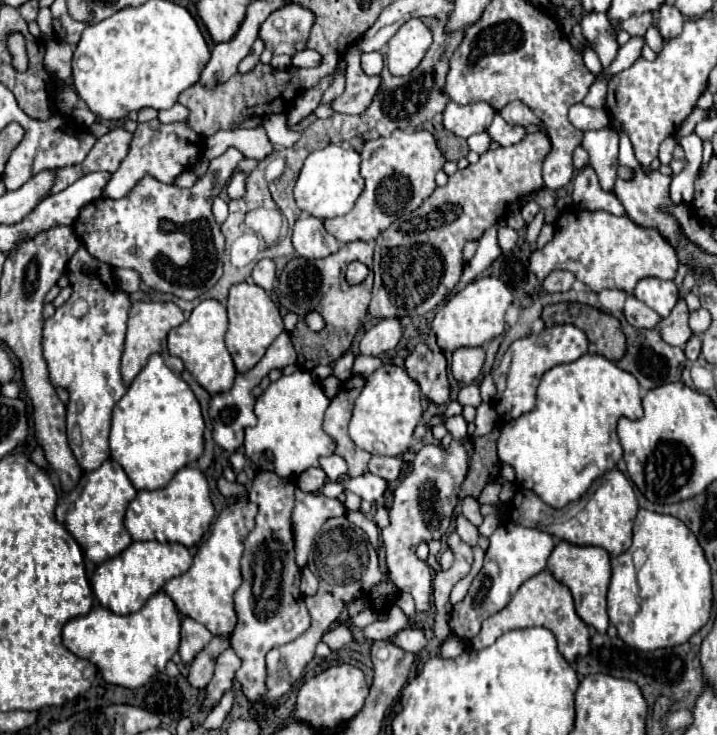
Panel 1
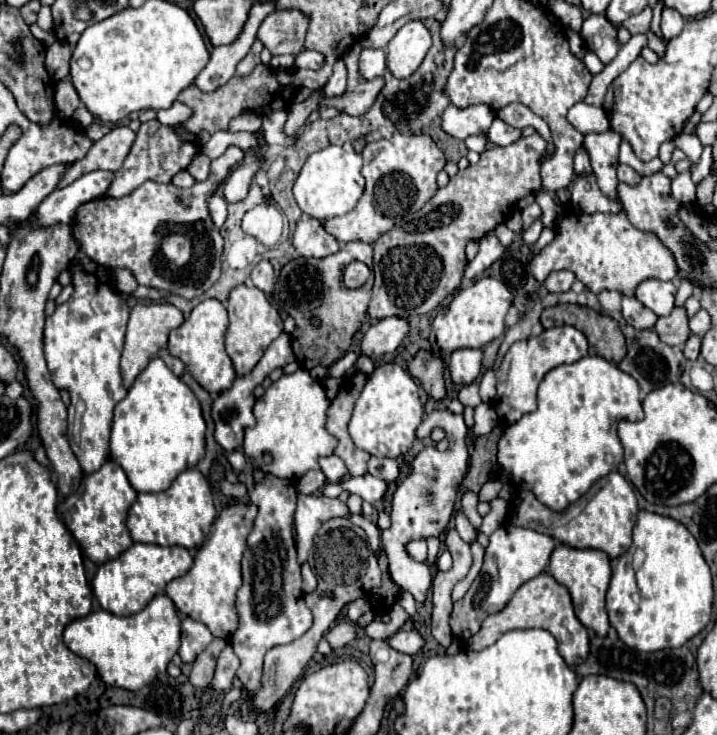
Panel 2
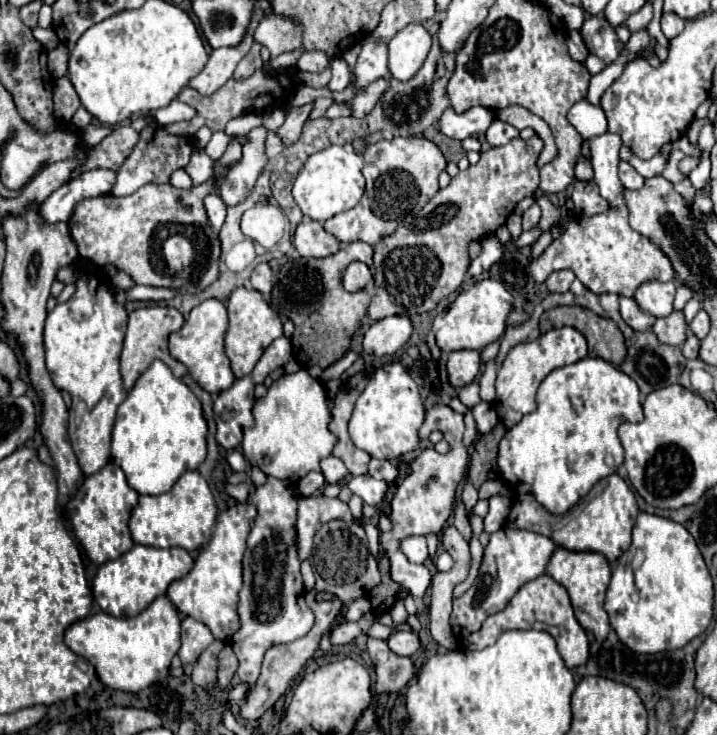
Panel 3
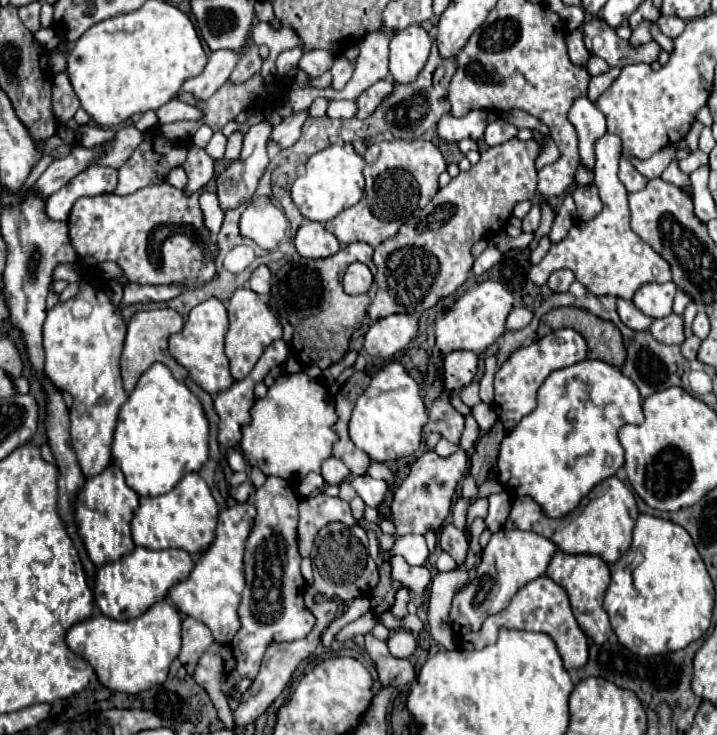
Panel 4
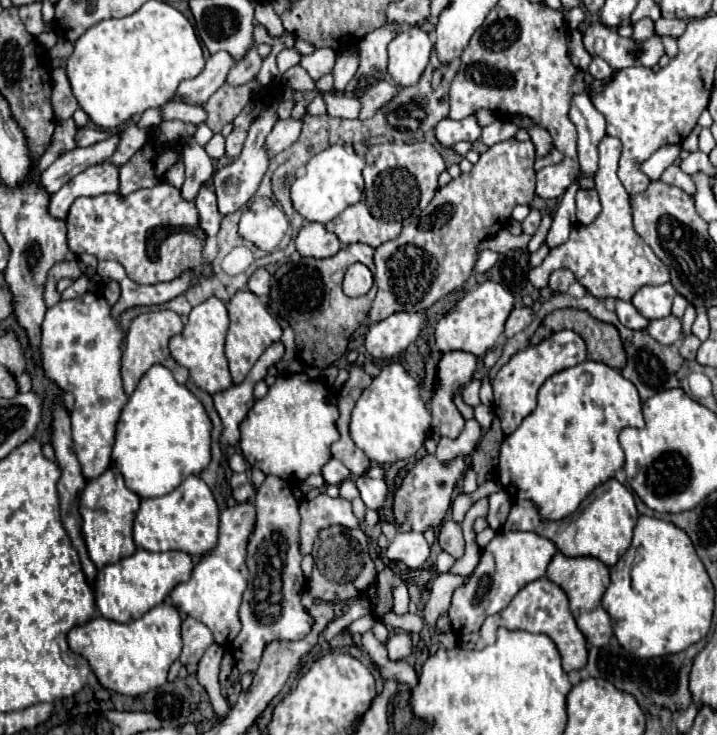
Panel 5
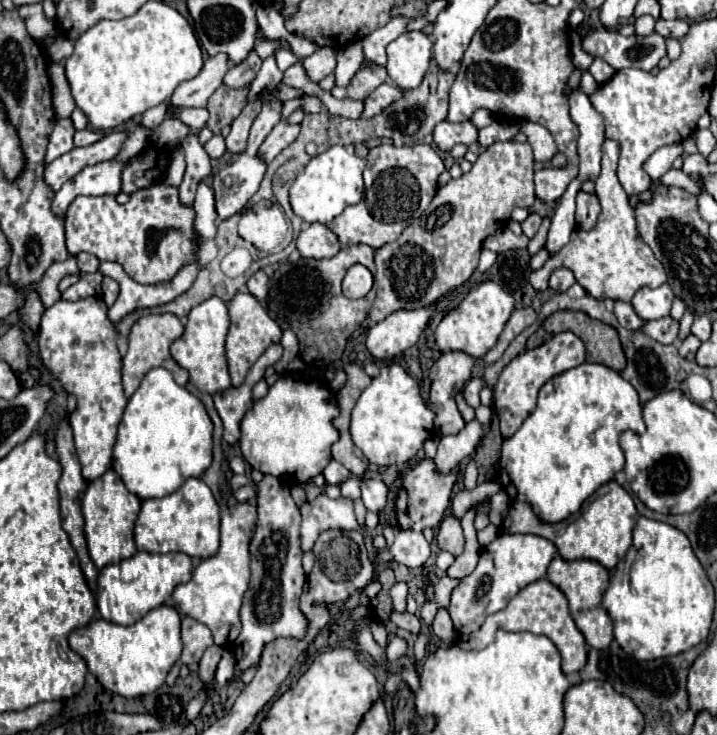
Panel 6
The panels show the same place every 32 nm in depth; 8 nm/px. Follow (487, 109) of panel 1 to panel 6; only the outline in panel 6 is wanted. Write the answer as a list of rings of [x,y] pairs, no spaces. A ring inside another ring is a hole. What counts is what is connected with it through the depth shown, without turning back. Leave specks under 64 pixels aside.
[[[444,120],[434,128],[434,144],[442,152],[452,150],[456,144],[470,146],[472,142],[476,142],[476,136],[478,136],[478,130],[472,126],[472,122],[448,124],[448,120]]]

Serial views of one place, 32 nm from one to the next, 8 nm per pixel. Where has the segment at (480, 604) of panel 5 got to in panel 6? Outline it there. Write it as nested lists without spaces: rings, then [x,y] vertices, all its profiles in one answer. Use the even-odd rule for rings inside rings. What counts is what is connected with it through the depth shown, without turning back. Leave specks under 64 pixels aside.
[[[498,534],[494,542],[482,548],[476,570],[462,578],[460,584],[452,590],[448,612],[454,620],[458,634],[476,632],[488,614],[504,610],[508,602],[528,584],[546,576],[548,564],[556,556],[556,546],[540,536],[532,534]]]

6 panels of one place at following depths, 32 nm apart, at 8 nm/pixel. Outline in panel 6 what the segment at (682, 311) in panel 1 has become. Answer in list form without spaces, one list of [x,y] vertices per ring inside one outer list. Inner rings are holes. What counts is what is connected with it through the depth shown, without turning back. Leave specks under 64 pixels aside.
[[[670,316],[650,320],[642,326],[642,332],[660,344],[674,344],[678,338],[678,322],[672,320]]]

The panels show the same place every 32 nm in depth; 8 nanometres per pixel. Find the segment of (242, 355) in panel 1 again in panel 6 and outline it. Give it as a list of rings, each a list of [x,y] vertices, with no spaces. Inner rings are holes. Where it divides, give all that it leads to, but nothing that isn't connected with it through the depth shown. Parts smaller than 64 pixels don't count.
[[[236,294],[230,302],[228,302],[228,312],[230,312],[230,330],[228,330],[228,338],[226,338],[226,358],[228,358],[228,368],[230,368],[230,378],[232,378],[232,386],[238,388],[242,386],[248,370],[252,368],[252,364],[262,356],[262,352],[280,340],[282,330],[280,326],[268,316],[268,312],[260,306],[260,302],[252,296],[252,294]]]

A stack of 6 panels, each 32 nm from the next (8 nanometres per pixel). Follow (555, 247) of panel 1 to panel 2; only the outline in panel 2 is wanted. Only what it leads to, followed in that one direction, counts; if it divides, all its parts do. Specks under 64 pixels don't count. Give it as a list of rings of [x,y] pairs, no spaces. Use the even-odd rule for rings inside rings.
[[[576,210],[566,212],[558,222],[556,238],[528,265],[528,272],[538,282],[544,282],[554,270],[572,270],[594,294],[600,294],[602,290],[616,290],[624,296],[634,296],[636,286],[648,278],[674,280],[678,274],[672,254],[660,244],[660,240],[656,240],[656,236],[636,232],[636,228],[628,224],[624,210],[618,214],[598,212],[592,216]]]

